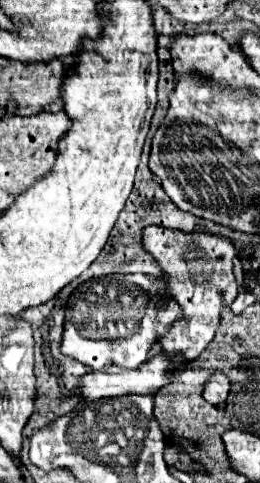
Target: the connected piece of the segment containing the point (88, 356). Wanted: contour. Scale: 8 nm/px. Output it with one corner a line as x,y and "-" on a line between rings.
113,273
89,281
111,281
111,297
107,299
107,295
97,295
97,289
91,285
79,285
69,295
61,335
69,343
61,343
61,353
93,369
109,365
137,369
141,361
147,361
151,345
157,343
157,335
165,333
171,323
181,317
181,311
175,301
169,301
167,307
155,305
159,291
163,289
163,279
155,279
151,283
144,274

